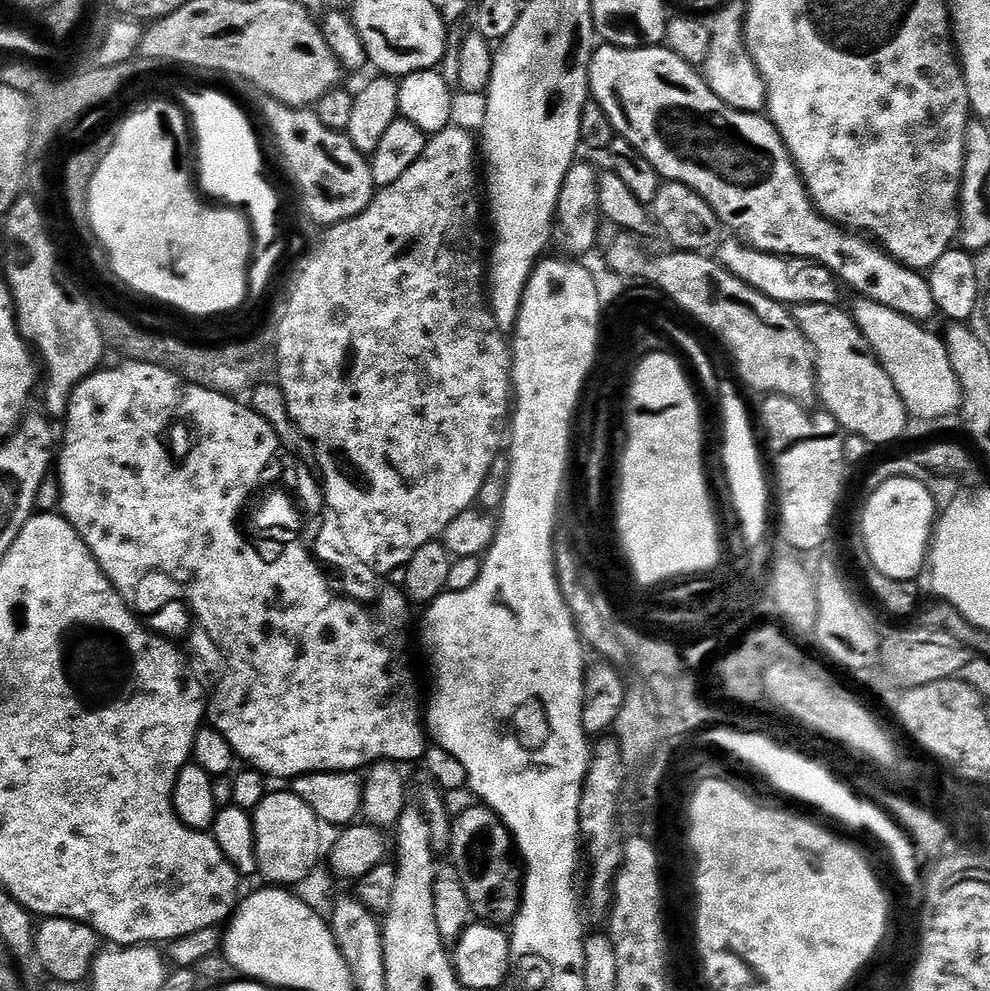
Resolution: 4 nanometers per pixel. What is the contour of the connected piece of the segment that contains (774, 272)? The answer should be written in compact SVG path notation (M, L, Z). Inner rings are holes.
M728 238L719 245L718 259L723 268L758 290L766 298L785 306L798 304L839 305L842 285L824 264L814 260L801 260L787 256L775 256L773 252L759 252L739 238Z

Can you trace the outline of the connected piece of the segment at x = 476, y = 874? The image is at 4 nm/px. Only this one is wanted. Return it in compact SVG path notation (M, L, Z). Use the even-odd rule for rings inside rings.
M477 806L453 819L450 863L462 878L462 890L470 898L473 917L486 924L511 925L520 910L522 872L514 855L512 836L491 808Z

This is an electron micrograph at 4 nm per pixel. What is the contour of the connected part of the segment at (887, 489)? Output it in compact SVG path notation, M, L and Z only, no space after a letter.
M894 478L884 484L877 484L871 489L872 497L864 504L864 517L860 520L860 532L864 535L862 547L870 554L870 562L886 574L886 578L899 580L916 580L919 572L926 568L929 559L928 539L932 536L932 519L938 515L938 509L930 490L922 486L922 482L914 482L911 478Z

